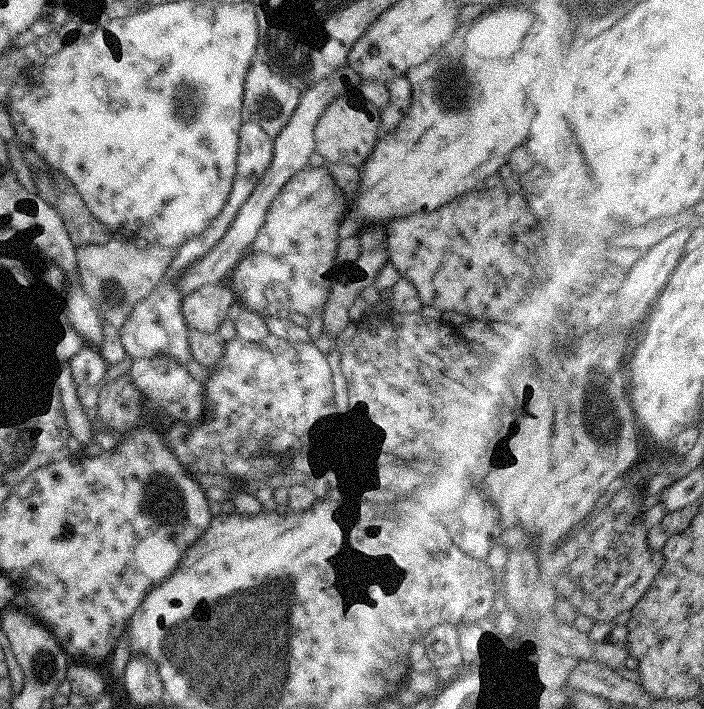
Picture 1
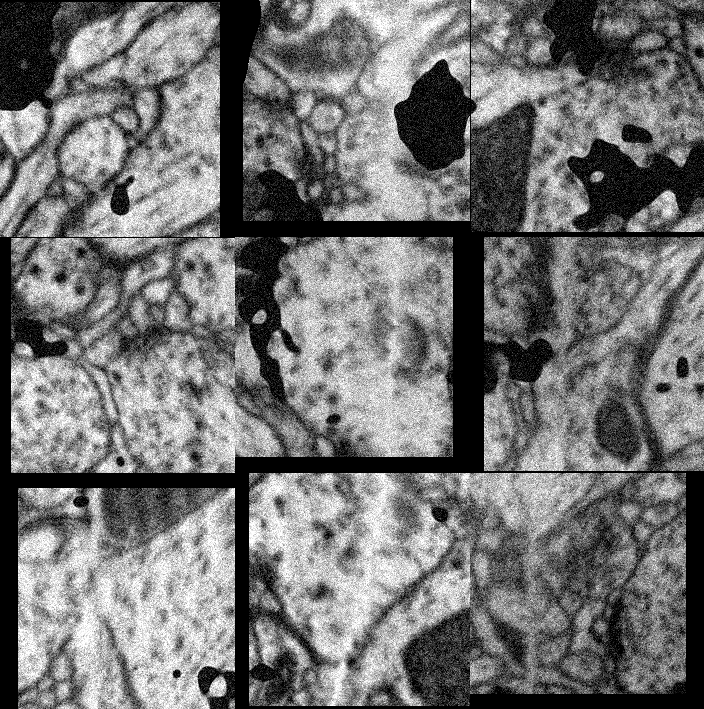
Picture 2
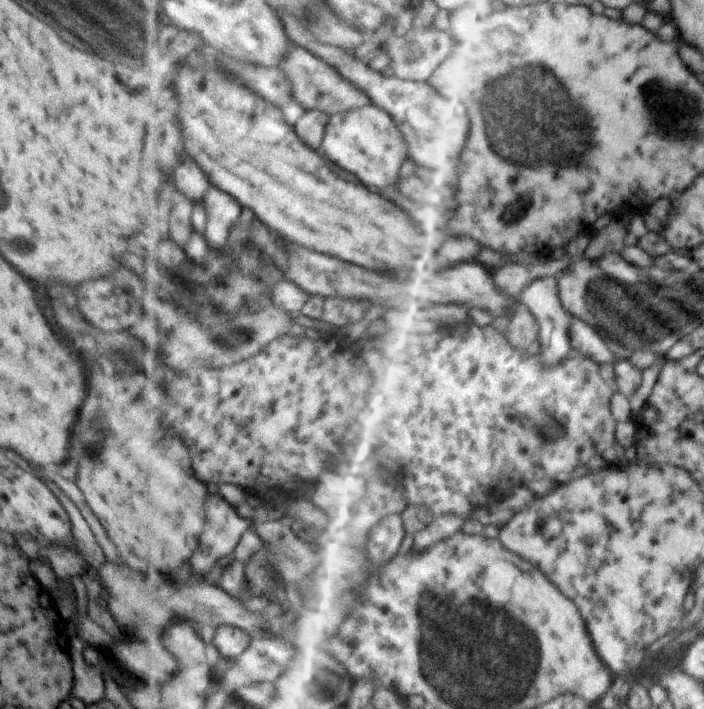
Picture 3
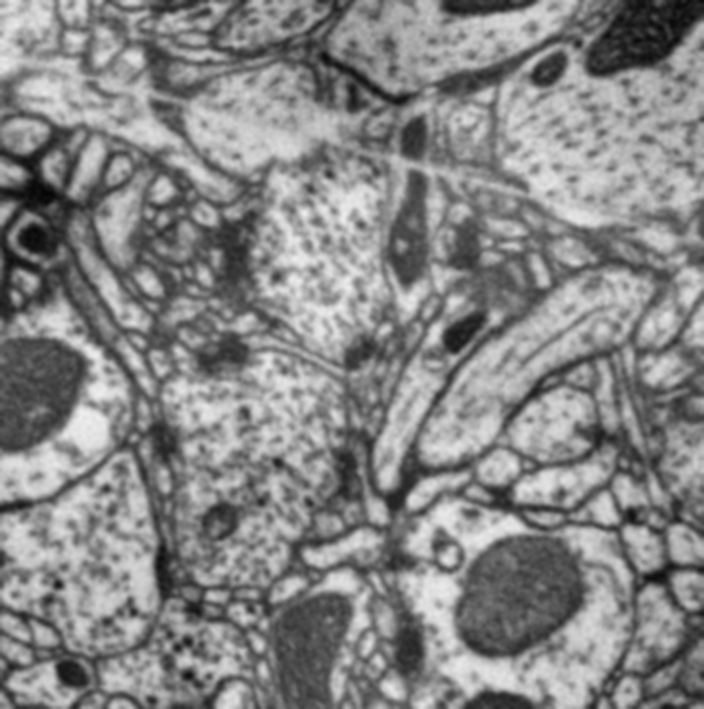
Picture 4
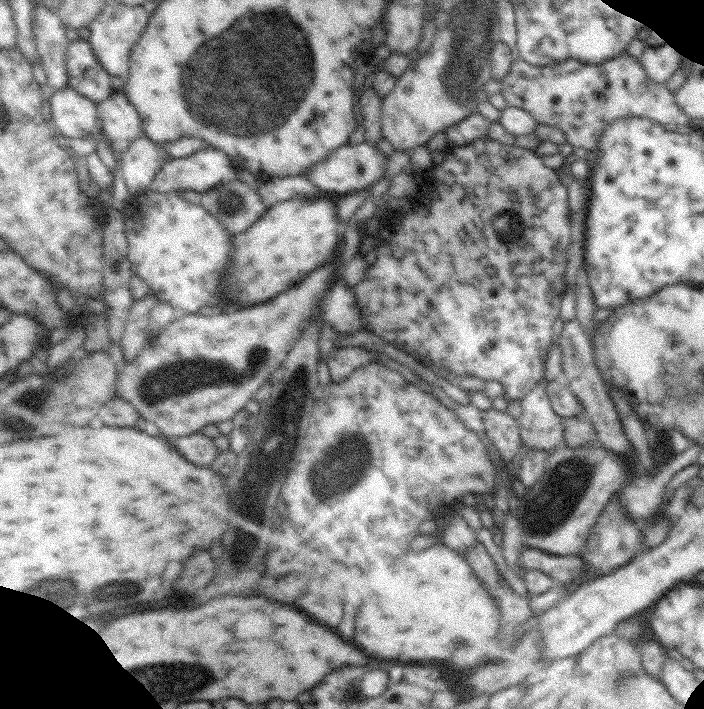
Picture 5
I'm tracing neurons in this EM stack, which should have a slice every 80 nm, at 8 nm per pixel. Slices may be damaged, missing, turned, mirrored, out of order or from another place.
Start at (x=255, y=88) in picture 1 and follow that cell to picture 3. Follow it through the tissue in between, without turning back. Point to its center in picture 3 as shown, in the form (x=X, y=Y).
(x=425, y=116)

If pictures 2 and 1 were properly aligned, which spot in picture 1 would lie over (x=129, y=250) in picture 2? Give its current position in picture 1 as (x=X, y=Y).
(x=359, y=229)

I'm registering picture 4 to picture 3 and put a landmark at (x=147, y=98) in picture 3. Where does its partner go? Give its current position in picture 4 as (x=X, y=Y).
(x=660, y=227)

